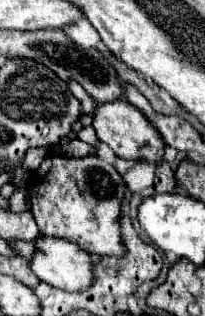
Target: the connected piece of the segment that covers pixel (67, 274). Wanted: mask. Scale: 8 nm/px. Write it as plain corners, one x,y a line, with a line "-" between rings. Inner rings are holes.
37,236
29,268
41,282
69,292
91,284
91,256
63,238

